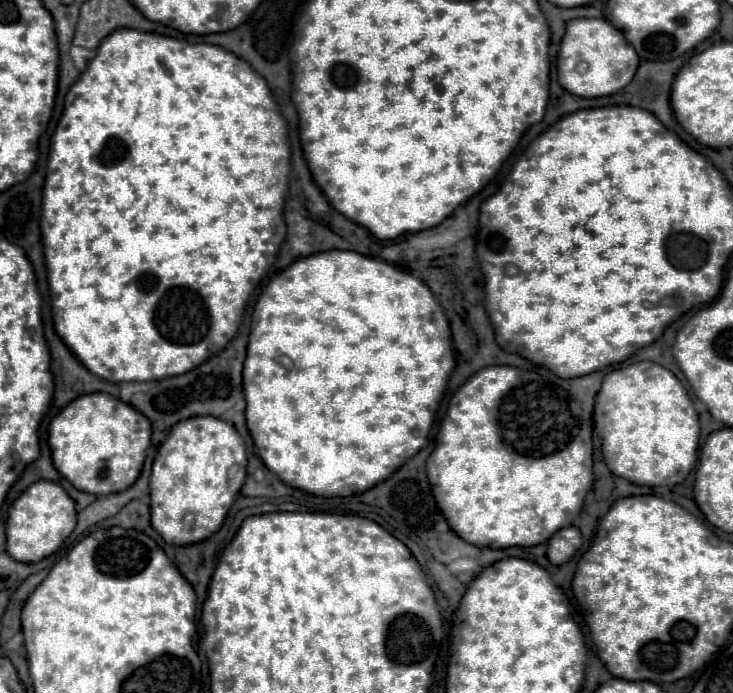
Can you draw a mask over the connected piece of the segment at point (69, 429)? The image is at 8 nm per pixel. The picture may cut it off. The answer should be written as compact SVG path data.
M89 393L73 399L49 425L49 447L55 469L79 491L107 495L131 487L151 445L151 423L135 407L109 393Z

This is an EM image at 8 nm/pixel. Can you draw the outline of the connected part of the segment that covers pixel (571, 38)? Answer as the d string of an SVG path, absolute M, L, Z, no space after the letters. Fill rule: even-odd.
M571 19L567 23L567 31L563 35L561 49L559 49L559 55L557 55L557 71L559 71L559 85L565 87L569 93L573 93L577 97L587 97L587 99L613 95L613 93L621 91L625 85L631 83L631 79L637 71L637 65L639 65L637 53L627 43L623 33L619 29L615 29L609 21L605 21L605 19ZM583 63L587 65L587 69L581 71Z

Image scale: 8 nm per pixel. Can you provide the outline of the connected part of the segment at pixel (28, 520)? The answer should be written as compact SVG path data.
M37 481L27 487L9 507L7 519L7 553L21 563L37 563L55 553L71 535L77 523L77 511L67 491L53 481Z

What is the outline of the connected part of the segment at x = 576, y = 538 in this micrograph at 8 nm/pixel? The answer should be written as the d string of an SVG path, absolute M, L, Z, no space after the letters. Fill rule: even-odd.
M567 527L557 531L547 543L547 557L553 565L569 561L581 547L581 531L577 527Z

